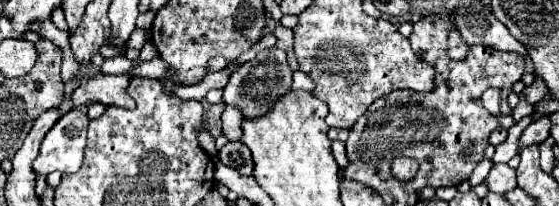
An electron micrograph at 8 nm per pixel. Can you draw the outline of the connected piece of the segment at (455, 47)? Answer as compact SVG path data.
M452 25L452 31L448 35L448 57L458 61L458 59L464 59L468 55L468 51L470 51L470 45L464 43L464 37L460 35L458 27Z

